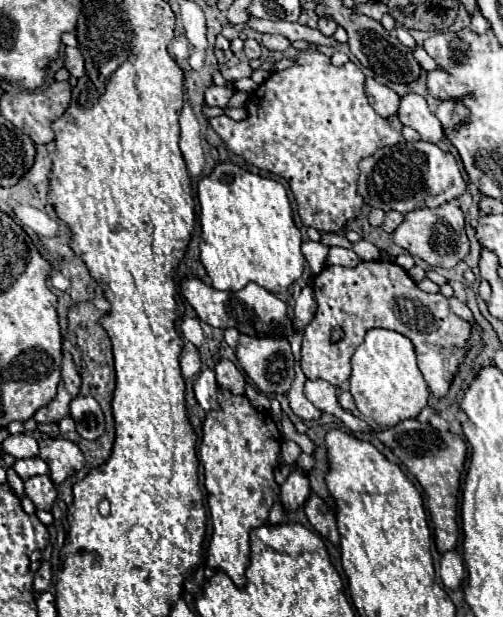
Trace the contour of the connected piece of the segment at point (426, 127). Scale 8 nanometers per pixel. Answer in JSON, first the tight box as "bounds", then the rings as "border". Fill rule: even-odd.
{"bounds":[399,94,445,144],"border":[[[409,94],[401,98],[399,106],[399,120],[403,126],[411,126],[421,134],[421,140],[437,144],[445,134],[441,122],[435,118],[435,114],[429,110],[423,96]]]}

